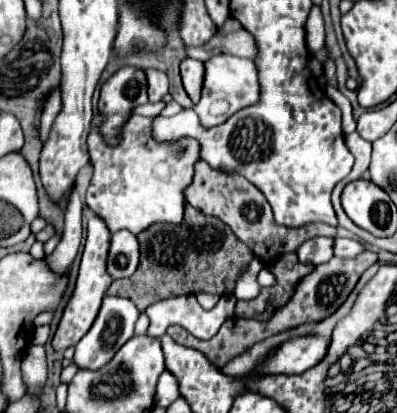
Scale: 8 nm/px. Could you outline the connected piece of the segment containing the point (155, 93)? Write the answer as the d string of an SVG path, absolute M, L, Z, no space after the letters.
M146 69L148 75L148 95L150 103L162 101L162 97L168 93L168 77L164 71L158 69Z

